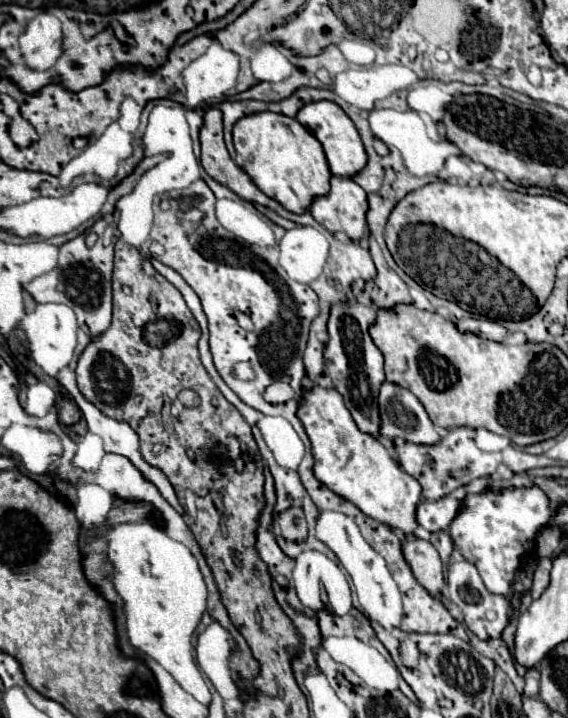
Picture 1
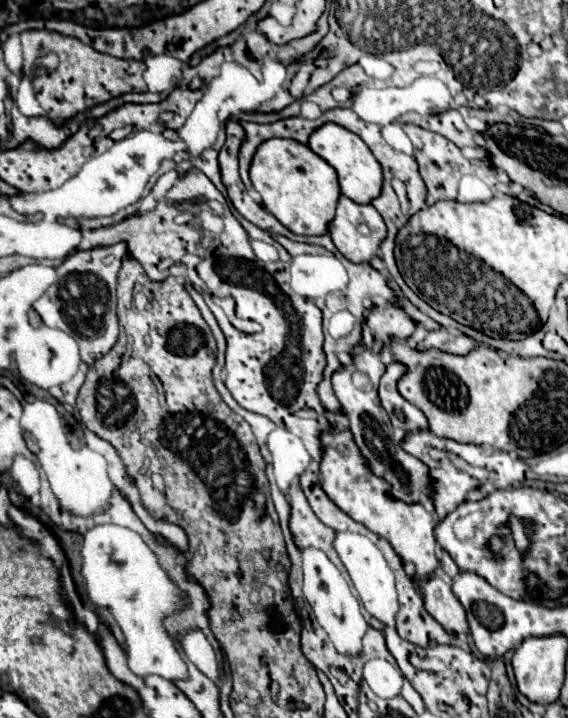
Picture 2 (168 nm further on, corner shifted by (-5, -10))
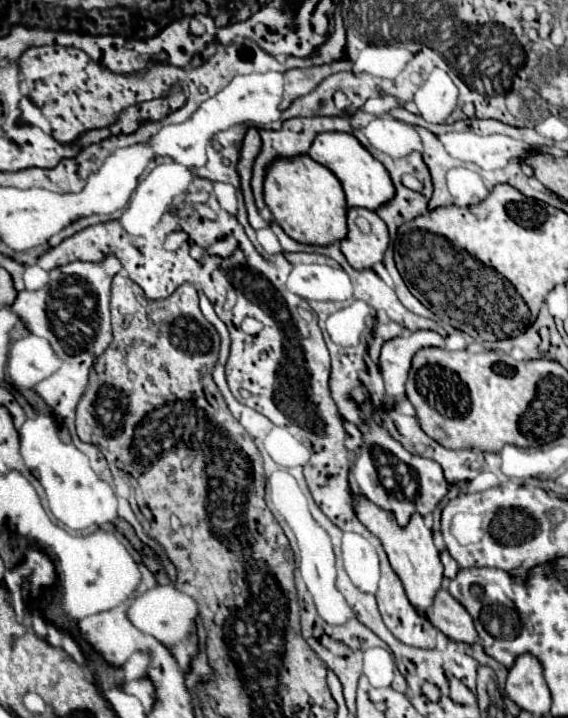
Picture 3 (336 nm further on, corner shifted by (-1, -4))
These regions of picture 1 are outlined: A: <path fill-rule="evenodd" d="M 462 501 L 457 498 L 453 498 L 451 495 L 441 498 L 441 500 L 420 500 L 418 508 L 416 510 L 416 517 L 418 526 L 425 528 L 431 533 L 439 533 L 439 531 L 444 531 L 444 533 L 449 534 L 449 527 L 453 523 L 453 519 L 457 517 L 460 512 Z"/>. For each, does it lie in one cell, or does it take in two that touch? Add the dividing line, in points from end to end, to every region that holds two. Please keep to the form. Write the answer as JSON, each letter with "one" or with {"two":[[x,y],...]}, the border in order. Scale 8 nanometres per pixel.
{"A":"one"}

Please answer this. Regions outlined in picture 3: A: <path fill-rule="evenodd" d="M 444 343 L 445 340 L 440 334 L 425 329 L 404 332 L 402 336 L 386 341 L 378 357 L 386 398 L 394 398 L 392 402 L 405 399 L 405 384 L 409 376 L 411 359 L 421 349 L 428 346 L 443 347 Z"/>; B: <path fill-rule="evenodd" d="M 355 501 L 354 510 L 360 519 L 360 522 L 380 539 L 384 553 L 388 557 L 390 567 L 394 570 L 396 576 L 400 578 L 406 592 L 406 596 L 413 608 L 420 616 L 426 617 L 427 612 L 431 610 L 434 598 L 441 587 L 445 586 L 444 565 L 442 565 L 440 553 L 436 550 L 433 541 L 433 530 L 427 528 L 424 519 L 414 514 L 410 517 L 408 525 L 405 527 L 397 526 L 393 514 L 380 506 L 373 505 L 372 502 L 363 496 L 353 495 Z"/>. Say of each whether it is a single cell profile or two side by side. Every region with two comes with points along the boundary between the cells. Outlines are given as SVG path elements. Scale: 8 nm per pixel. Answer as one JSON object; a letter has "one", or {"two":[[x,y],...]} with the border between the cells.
{"A":"one","B":"one"}

